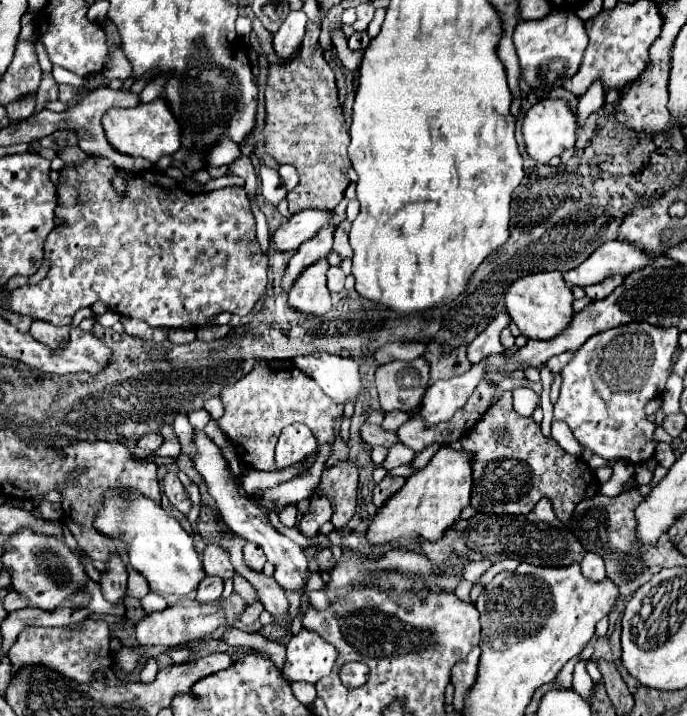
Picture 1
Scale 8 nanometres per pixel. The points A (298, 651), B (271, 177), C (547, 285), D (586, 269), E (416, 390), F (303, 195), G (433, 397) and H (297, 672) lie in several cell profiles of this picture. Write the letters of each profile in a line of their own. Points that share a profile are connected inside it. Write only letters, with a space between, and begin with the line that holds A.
A H
B
C
D
E
F
G

